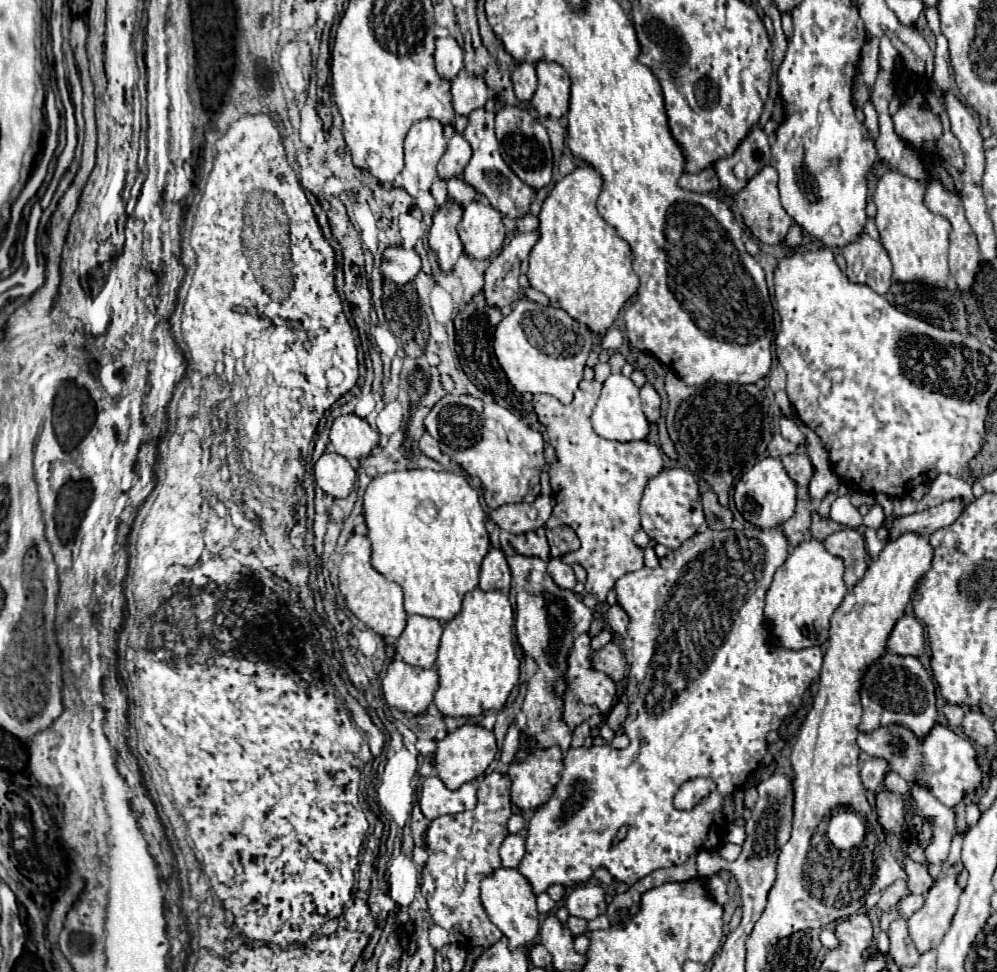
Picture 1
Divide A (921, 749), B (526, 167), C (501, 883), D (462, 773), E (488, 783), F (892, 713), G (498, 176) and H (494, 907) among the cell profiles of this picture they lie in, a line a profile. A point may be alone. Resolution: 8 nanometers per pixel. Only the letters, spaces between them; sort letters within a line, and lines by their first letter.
A
B
C H
D
E
F
G

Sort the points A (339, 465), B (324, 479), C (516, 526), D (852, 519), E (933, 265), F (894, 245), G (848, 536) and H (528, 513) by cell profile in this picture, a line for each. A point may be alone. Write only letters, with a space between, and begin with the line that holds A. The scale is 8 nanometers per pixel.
A B
C H
D
E F
G

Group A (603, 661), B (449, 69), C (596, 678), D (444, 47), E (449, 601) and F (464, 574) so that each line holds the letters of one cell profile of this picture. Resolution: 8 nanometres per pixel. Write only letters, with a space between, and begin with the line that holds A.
A
B D
C
E F

